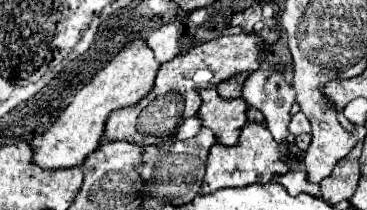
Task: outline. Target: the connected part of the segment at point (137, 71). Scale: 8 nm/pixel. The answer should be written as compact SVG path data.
M134 39L130 41L110 65L98 71L90 83L86 83L72 99L72 103L64 109L64 119L56 119L52 127L42 135L42 143L34 153L34 161L42 169L66 169L80 165L88 153L92 153L104 135L104 121L108 113L124 107L136 105L154 85L154 77L158 73L160 63L156 61L152 49L148 49L146 41Z

